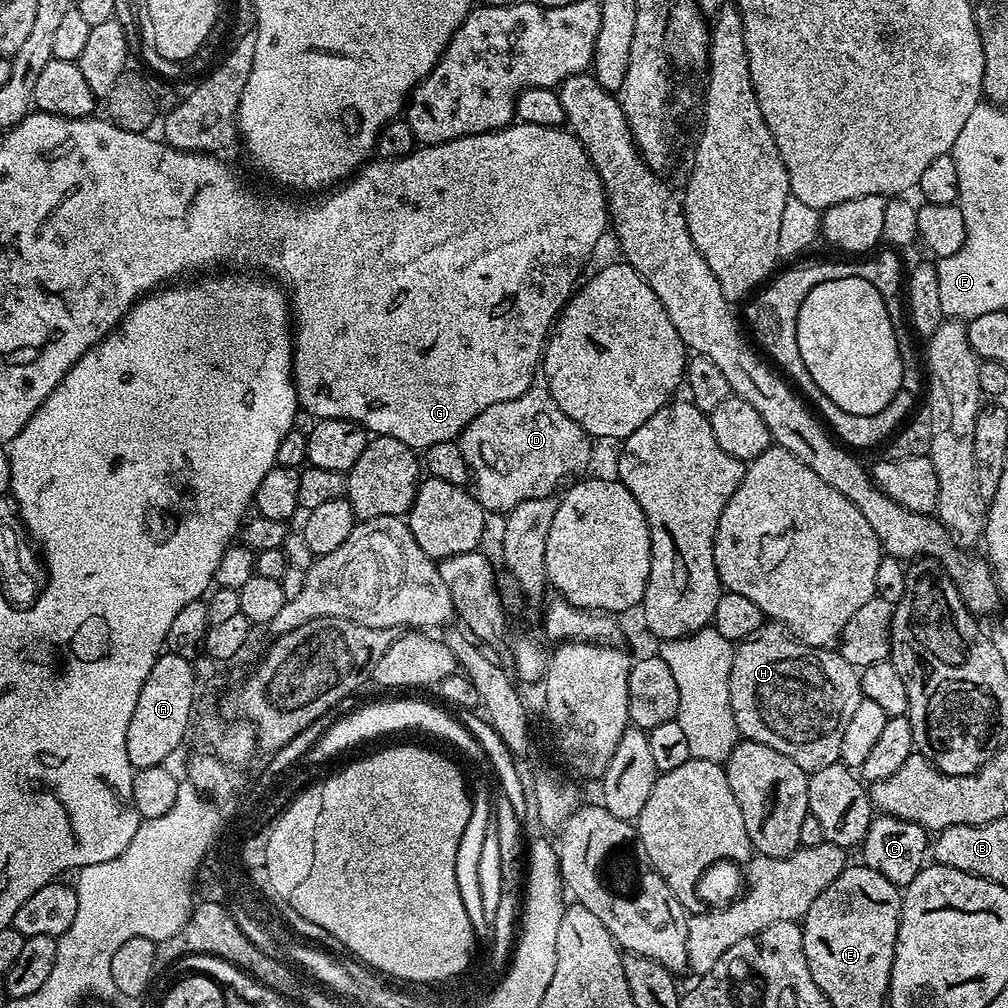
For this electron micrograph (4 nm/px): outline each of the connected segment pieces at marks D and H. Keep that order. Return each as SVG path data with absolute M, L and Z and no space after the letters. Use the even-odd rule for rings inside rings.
M533 386L526 394L510 402L498 402L487 410L482 410L478 418L474 418L464 427L458 437L458 443L469 469L473 473L480 472L474 495L480 501L481 508L489 513L507 514L515 504L520 504L523 500L535 500L538 496L551 497L552 491L563 480L571 481L579 477L579 472L592 460L593 441L588 433L582 430L582 426L578 426L578 422L574 422L574 418L562 414L562 408L558 406L558 402L554 402L554 398L544 386Z
M779 622L765 623L758 635L739 645L728 675L730 706L739 735L745 741L764 743L792 759L807 774L837 763L842 750L842 733L850 714L863 700L859 671L835 649L810 647L790 635Z

